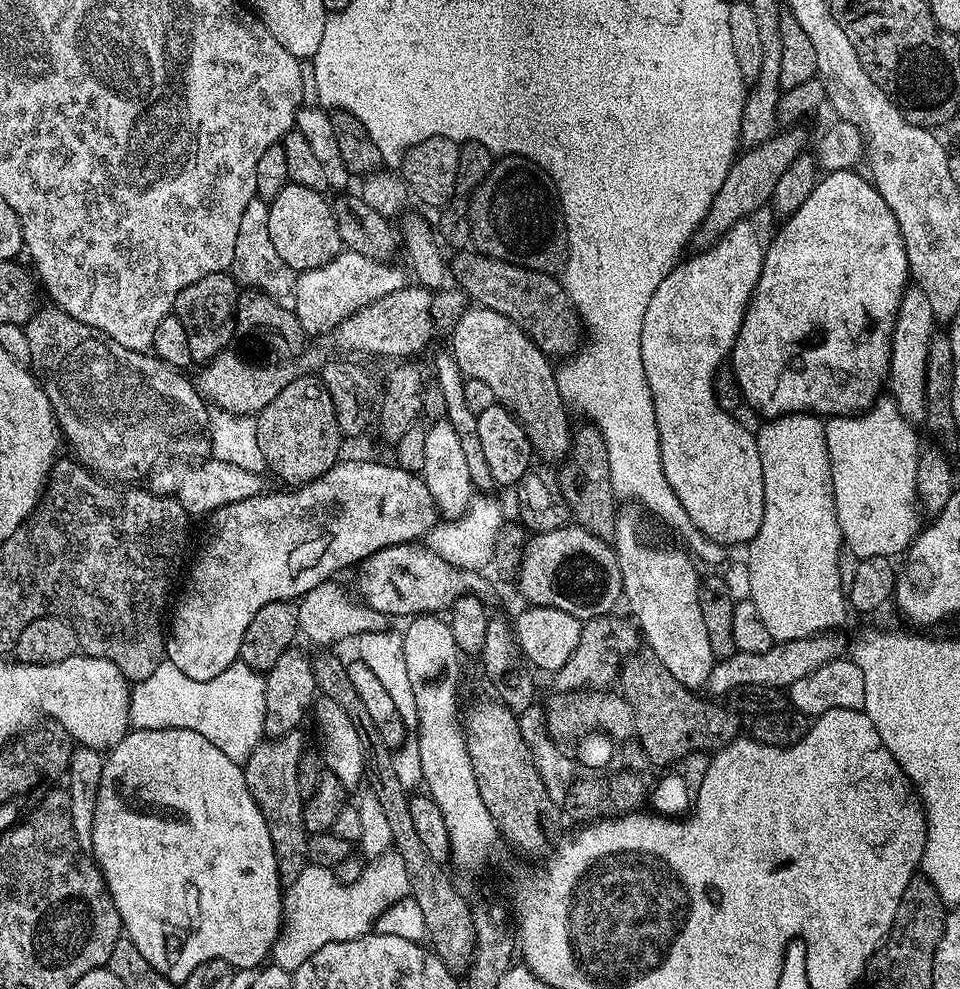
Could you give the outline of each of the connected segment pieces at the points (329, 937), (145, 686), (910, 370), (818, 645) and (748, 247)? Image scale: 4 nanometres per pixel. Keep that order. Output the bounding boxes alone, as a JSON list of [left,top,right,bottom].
[[272,850,411,971],[128,658,266,765],[886,286,938,426],[706,634,846,698],[642,222,765,546]]

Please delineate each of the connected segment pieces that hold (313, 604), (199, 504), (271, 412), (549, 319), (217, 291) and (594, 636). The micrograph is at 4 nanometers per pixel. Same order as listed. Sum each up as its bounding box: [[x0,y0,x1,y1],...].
[[297,580,406,648],[150,458,266,518],[255,375,342,486],[448,250,582,358],[174,272,238,366],[554,615,641,690]]

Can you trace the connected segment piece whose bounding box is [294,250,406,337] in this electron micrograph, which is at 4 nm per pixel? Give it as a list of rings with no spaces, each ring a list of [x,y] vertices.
[[[342,250],[337,256],[330,258],[326,266],[299,273],[296,285],[298,302],[294,311],[298,322],[302,322],[302,330],[312,337],[320,336],[323,332],[335,333],[343,320],[362,310],[370,302],[386,298],[386,294],[394,294],[394,290],[405,288],[406,280],[403,270],[396,262],[375,260],[357,252]]]

